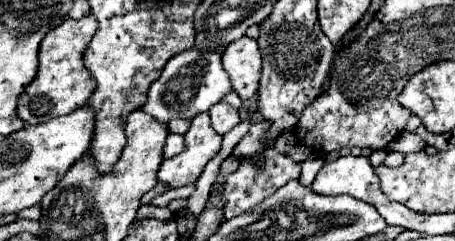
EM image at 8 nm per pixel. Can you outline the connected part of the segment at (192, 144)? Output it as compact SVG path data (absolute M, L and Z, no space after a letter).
M200 113L190 121L190 129L184 135L184 151L172 159L164 159L158 171L158 181L170 187L182 187L196 181L204 165L220 151L222 137L210 127L208 113Z

